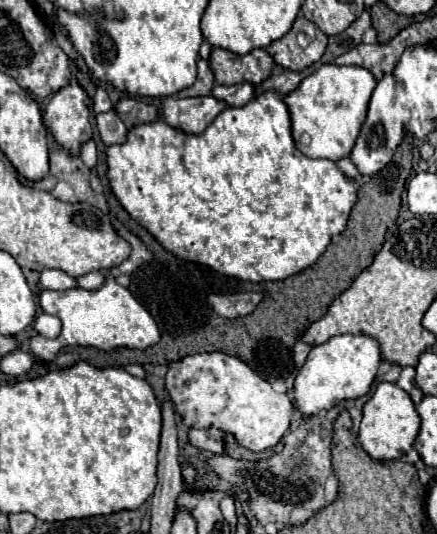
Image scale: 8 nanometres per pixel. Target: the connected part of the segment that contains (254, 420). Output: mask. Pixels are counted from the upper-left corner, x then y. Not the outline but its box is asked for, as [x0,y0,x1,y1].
[165,351,295,451]

